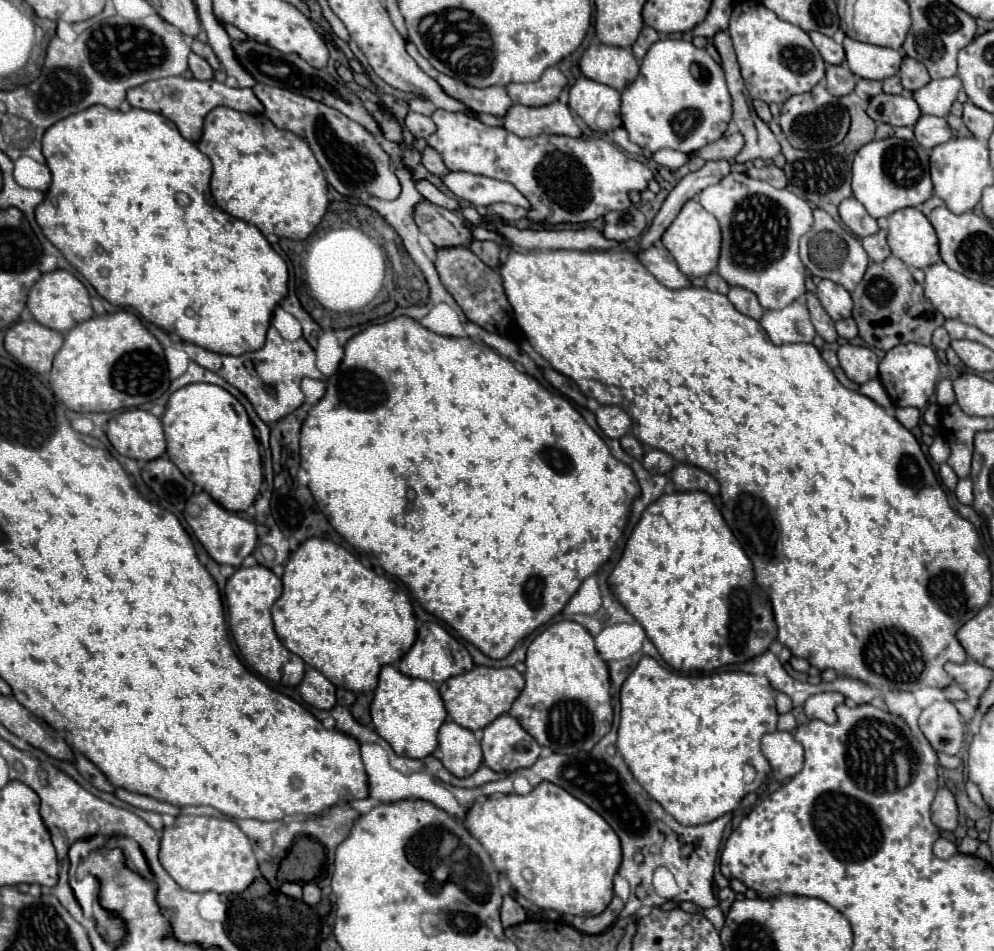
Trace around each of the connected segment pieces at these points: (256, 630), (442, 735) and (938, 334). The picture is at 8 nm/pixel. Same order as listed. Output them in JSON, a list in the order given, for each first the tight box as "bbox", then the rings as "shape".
[{"bbox":[224,565,306,685],"shape":[[[264,565],[254,567],[238,567],[236,573],[226,581],[224,587],[226,603],[228,603],[228,623],[234,635],[234,641],[246,659],[246,663],[264,675],[270,681],[284,683],[284,685],[298,685],[304,677],[306,665],[304,661],[290,653],[278,639],[272,623],[270,609],[274,601],[282,595],[282,581]]]},{"bbox":[433,723,482,777],"shape":[[[442,723],[438,731],[438,747],[433,753],[456,777],[468,777],[482,765],[482,749],[475,734],[454,723]]]},{"bbox":[932,327,950,349],"shape":[[[938,327],[938,329],[934,331],[934,335],[932,335],[932,345],[934,345],[936,349],[946,349],[946,347],[950,345],[950,335],[948,335],[948,331],[946,331],[944,327]]]}]

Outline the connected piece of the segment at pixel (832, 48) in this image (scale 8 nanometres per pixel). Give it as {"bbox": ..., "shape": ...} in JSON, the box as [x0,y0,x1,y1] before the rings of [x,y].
{"bbox":[808,31,844,65],"shape":[[[810,31],[808,35],[810,35],[812,43],[816,45],[816,49],[820,51],[820,55],[822,55],[822,59],[824,59],[826,63],[840,65],[840,63],[844,61],[844,47],[838,45],[832,37],[826,37],[826,35],[818,33],[818,31]]]}

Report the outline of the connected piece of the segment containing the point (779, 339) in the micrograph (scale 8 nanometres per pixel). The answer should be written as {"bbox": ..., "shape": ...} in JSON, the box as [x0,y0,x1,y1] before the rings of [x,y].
{"bbox":[760,301,816,345],"shape":[[[794,301],[784,309],[766,311],[760,323],[774,345],[812,343],[816,335],[806,303],[802,301]]]}

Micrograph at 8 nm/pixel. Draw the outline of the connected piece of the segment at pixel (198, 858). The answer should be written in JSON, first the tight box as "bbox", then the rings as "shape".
{"bbox":[158,815,258,893],"shape":[[[178,815],[174,825],[164,827],[158,859],[168,875],[192,893],[242,893],[258,871],[250,839],[230,819]]]}

